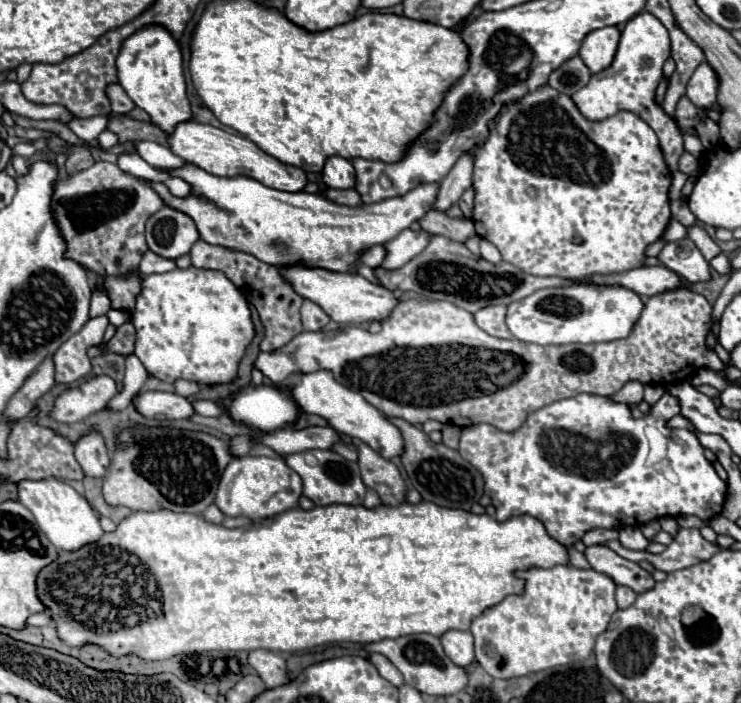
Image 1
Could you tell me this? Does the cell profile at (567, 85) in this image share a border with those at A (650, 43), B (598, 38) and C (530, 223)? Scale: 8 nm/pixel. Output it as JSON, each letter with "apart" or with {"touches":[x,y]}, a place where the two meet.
{"A":{"touches":[583,86]},"B":{"touches":[585,64]},"C":{"touches":[558,90]}}

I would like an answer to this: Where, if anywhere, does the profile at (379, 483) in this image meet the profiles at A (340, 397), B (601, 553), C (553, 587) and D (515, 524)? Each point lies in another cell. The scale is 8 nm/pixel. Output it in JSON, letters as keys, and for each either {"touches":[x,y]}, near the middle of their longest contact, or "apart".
{"A":{"touches":[370,447]},"B":"apart","C":"apart","D":{"touches":[393,505]}}

